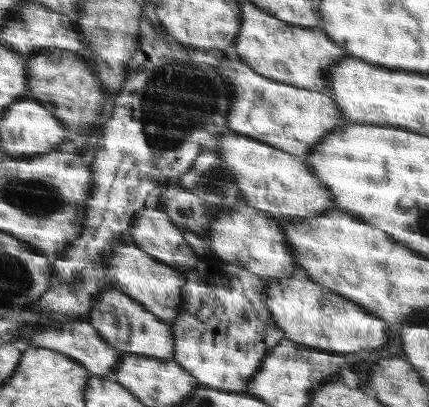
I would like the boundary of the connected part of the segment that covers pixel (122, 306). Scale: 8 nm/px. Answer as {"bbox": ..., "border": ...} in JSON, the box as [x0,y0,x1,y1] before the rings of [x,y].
{"bbox":[87,287,176,359],"border":[[[105,287],[96,296],[96,303],[88,312],[87,321],[96,327],[113,349],[124,353],[169,359],[175,355],[176,338],[171,325],[160,320],[155,313],[144,308],[140,301],[133,300],[119,289]]]}

